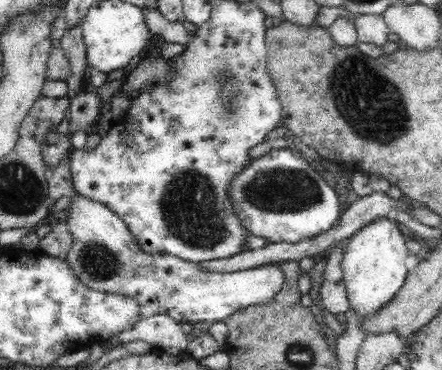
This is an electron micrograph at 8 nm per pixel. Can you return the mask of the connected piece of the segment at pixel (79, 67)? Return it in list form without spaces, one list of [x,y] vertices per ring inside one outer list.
[[[80,20],[78,24],[74,24],[72,28],[66,30],[64,38],[62,38],[62,50],[70,60],[70,68],[72,68],[72,76],[66,80],[70,84],[70,94],[78,94],[80,86],[82,86],[82,74],[88,68],[88,60],[86,60],[86,42],[84,42],[84,32],[82,32],[82,24],[84,20]]]

